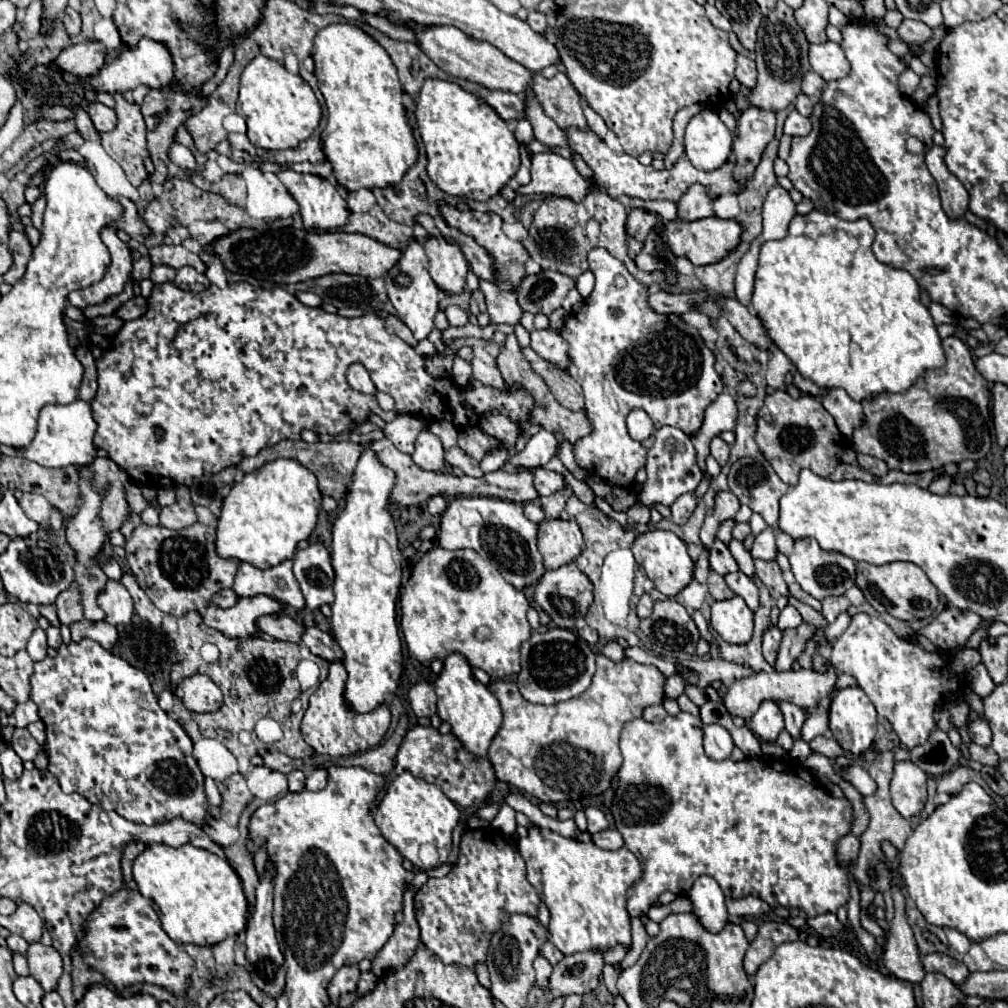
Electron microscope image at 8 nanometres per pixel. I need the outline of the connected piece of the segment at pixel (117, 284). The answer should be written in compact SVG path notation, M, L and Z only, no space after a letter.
M104 228L100 232L100 236L102 236L102 242L108 246L112 260L110 260L108 272L104 274L104 278L100 282L92 284L92 288L84 288L84 290L72 292L68 296L70 304L80 310L94 306L94 304L102 304L110 296L120 294L124 290L124 284L130 280L132 258L130 258L128 246L116 236L116 230L112 230L112 228Z

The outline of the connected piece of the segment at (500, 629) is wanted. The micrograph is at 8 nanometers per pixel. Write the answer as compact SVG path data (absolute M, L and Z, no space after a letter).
M440 546L422 554L412 568L410 580L400 594L400 628L412 658L420 660L424 666L430 666L434 658L444 660L450 652L460 652L466 656L470 666L482 668L490 678L504 678L520 672L520 644L526 642L532 634L526 612L530 604L526 596L508 584L500 572L490 564L490 560L478 556L478 552L462 550L444 550Z

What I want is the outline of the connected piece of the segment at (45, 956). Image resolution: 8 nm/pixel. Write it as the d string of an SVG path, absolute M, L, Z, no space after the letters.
M42 942L30 944L28 952L30 976L40 982L40 986L50 992L56 990L56 982L62 976L62 956L54 946L44 946Z

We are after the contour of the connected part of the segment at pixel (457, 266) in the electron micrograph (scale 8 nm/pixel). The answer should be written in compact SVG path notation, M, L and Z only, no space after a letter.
M428 236L422 246L430 258L430 276L438 284L438 288L450 294L462 292L466 286L468 260L462 254L460 246L440 236Z

